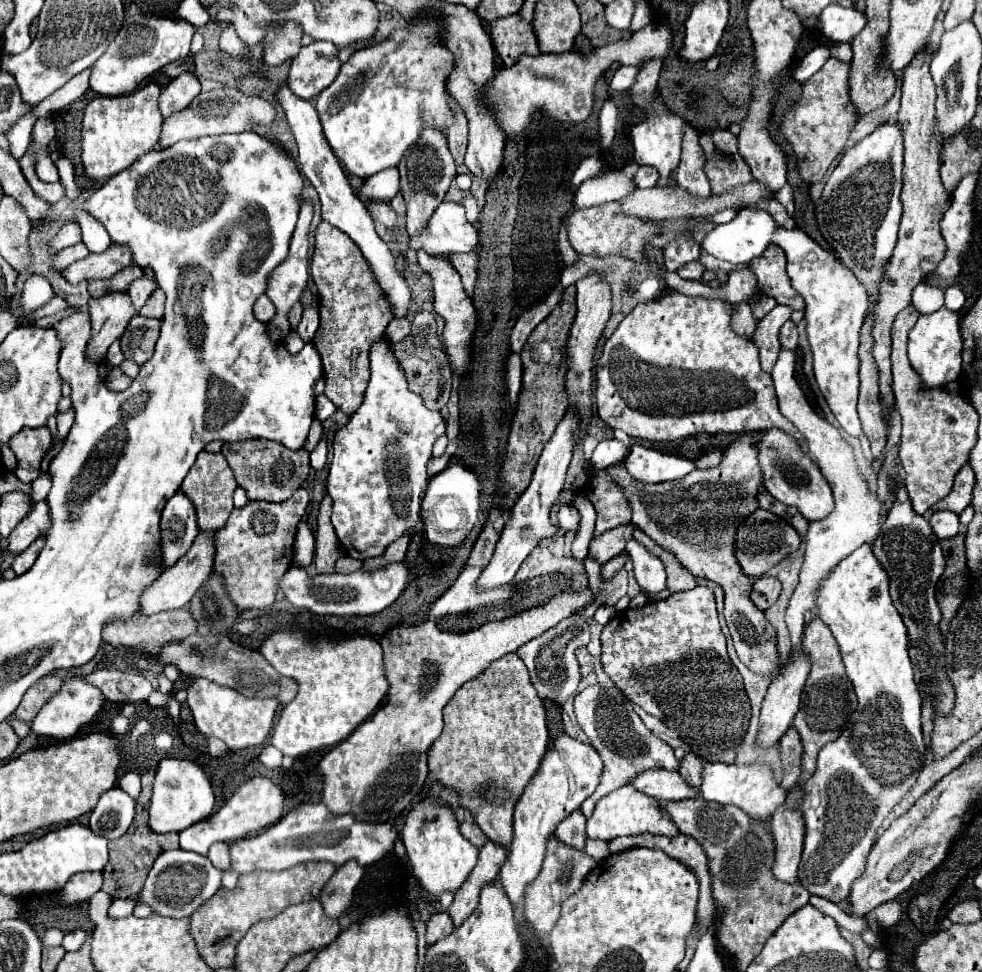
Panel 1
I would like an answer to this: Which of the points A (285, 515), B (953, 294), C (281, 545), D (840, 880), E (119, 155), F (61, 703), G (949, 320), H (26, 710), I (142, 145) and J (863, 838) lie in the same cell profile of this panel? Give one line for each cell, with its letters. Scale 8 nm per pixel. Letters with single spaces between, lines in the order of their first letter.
A C
B
D J
E I
F
G
H

